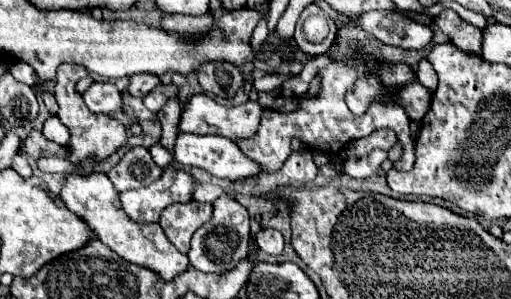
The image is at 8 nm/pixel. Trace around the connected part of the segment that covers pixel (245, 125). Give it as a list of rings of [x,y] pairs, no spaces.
[[[260,92],[260,102],[248,100],[240,106],[224,106],[214,102],[210,96],[204,94],[196,94],[189,98],[188,104],[184,106],[182,118],[180,118],[180,128],[178,132],[196,132],[196,134],[216,134],[216,136],[224,136],[224,138],[232,138],[236,140],[244,140],[244,138],[252,138],[258,128],[260,128],[260,116],[262,116],[262,106],[268,106],[272,102],[268,92]]]

